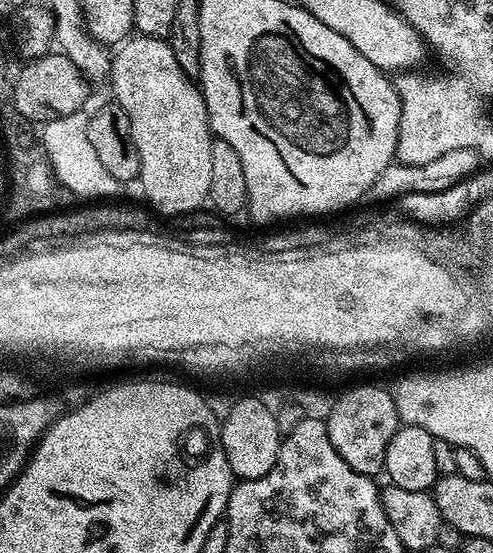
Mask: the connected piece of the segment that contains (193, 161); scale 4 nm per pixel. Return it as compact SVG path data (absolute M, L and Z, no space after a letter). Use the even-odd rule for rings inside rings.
M142 34L126 39L112 53L110 79L113 92L117 95L114 96L115 102L123 106L123 110L127 110L127 118L131 118L131 138L135 142L141 167L139 185L145 191L146 198L169 216L193 212L201 203L204 205L209 199L211 146L215 137L209 127L205 96L194 77L184 73L175 60L168 39Z

